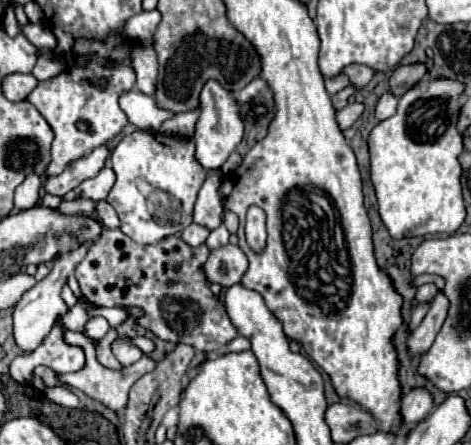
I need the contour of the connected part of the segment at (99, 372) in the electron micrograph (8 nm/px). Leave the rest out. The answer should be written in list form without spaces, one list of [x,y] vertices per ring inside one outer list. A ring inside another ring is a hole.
[[[65,330],[64,339],[68,344],[81,347],[84,352],[86,352],[86,366],[84,366],[80,372],[74,372],[74,374],[60,374],[60,372],[58,372],[56,378],[58,378],[64,386],[76,388],[76,390],[80,390],[80,392],[92,396],[94,400],[102,402],[106,408],[114,410],[118,416],[122,414],[122,410],[124,410],[126,404],[128,404],[128,392],[130,392],[132,384],[134,384],[140,376],[144,376],[144,374],[148,374],[148,372],[152,372],[152,370],[156,368],[156,360],[152,360],[152,358],[146,354],[146,356],[142,356],[136,364],[132,364],[132,366],[128,366],[128,368],[122,368],[122,370],[118,370],[118,372],[116,372],[116,370],[108,370],[108,368],[104,368],[104,366],[96,360],[96,352],[94,352],[92,340],[84,335],[83,332]]]

